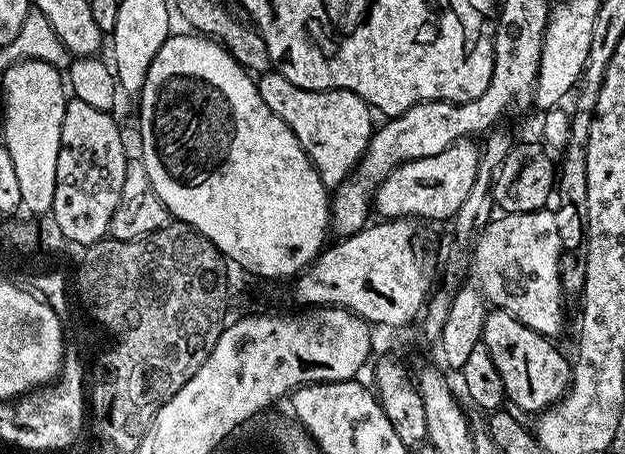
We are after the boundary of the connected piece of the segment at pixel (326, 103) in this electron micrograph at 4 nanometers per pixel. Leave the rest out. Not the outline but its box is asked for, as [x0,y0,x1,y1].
[256,71,375,191]

